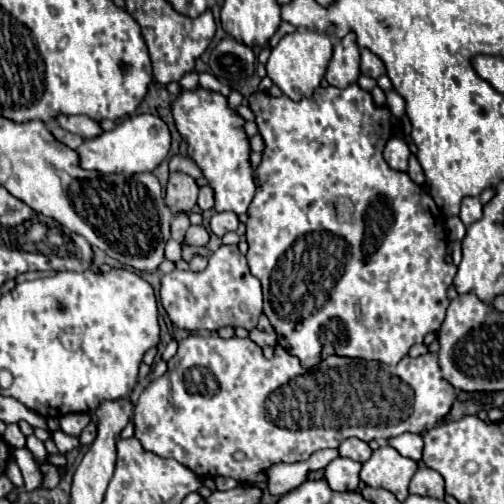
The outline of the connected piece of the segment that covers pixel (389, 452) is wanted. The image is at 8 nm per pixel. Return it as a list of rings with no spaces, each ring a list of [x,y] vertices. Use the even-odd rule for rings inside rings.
[[[382,444],[372,452],[370,460],[362,464],[360,478],[368,486],[390,490],[400,502],[404,502],[408,496],[410,478],[414,476],[416,468],[418,468],[416,462],[412,462],[410,458],[404,458],[402,454],[396,454],[392,446]]]

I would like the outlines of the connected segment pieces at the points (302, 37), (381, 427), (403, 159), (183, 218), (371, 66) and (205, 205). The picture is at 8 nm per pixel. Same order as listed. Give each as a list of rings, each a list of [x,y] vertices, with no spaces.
[[[296,30],[292,34],[286,34],[278,42],[278,46],[272,50],[272,54],[266,62],[268,78],[292,100],[310,98],[326,74],[326,66],[330,62],[330,56],[332,56],[330,36],[320,34],[316,30]]]
[[[190,334],[186,340],[180,340],[178,352],[176,356],[168,362],[168,372],[156,380],[152,380],[144,392],[140,394],[136,406],[134,406],[134,426],[136,432],[134,436],[142,442],[142,446],[150,452],[154,452],[160,458],[174,458],[180,464],[188,466],[190,470],[194,470],[200,478],[216,478],[216,476],[230,476],[238,482],[248,482],[248,484],[264,484],[264,470],[268,470],[268,466],[274,466],[276,462],[284,462],[284,464],[294,464],[300,460],[308,460],[308,456],[312,456],[318,450],[326,450],[326,448],[338,448],[340,442],[344,442],[346,438],[360,438],[364,442],[370,440],[378,440],[378,442],[386,442],[394,436],[400,436],[404,432],[412,432],[412,434],[424,434],[426,430],[446,424],[446,414],[452,410],[456,402],[456,388],[444,378],[440,364],[438,364],[438,352],[428,352],[422,354],[418,358],[410,358],[404,356],[396,366],[386,366],[380,362],[366,362],[360,358],[342,358],[342,356],[328,356],[326,360],[322,360],[318,366],[304,370],[300,360],[290,356],[282,346],[276,344],[274,348],[274,356],[266,358],[262,348],[258,344],[254,344],[250,338],[230,338],[224,340],[218,334],[210,334],[210,336],[200,336],[200,334]]]
[[[392,138],[386,148],[384,148],[384,158],[388,166],[400,172],[408,172],[408,158],[410,158],[410,148],[402,138]]]
[[[174,214],[174,220],[172,220],[172,238],[177,242],[182,242],[182,236],[190,226],[190,220],[188,220],[188,214]]]
[[[366,48],[360,54],[362,54],[362,58],[360,58],[360,70],[362,70],[362,74],[366,74],[370,78],[378,78],[378,76],[386,74],[386,68],[384,68],[382,60],[376,54],[372,54]]]
[[[208,186],[200,188],[198,206],[200,206],[200,210],[210,210],[210,208],[214,208],[214,194],[212,194],[212,188],[208,188]]]

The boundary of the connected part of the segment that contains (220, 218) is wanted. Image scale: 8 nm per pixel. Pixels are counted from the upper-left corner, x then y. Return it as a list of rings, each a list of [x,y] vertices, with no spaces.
[[[220,212],[220,214],[214,214],[212,220],[210,220],[210,230],[222,238],[226,232],[230,230],[236,230],[238,228],[238,216],[232,214],[232,212]]]

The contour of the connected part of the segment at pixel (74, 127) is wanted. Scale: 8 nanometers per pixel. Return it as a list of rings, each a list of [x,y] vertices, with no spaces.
[[[58,116],[56,124],[62,126],[64,130],[68,130],[68,132],[80,134],[84,140],[92,140],[92,138],[96,138],[96,136],[102,134],[100,124],[94,122],[88,116]]]

